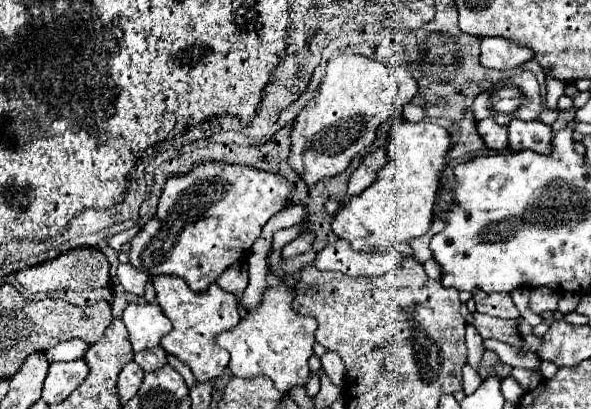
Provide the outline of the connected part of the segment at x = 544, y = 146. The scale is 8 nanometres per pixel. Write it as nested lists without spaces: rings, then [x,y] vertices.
[[[511,120],[509,122],[509,148],[515,152],[533,150],[539,154],[549,154],[551,140],[553,140],[551,126],[547,126],[539,120],[535,120],[535,122]]]

